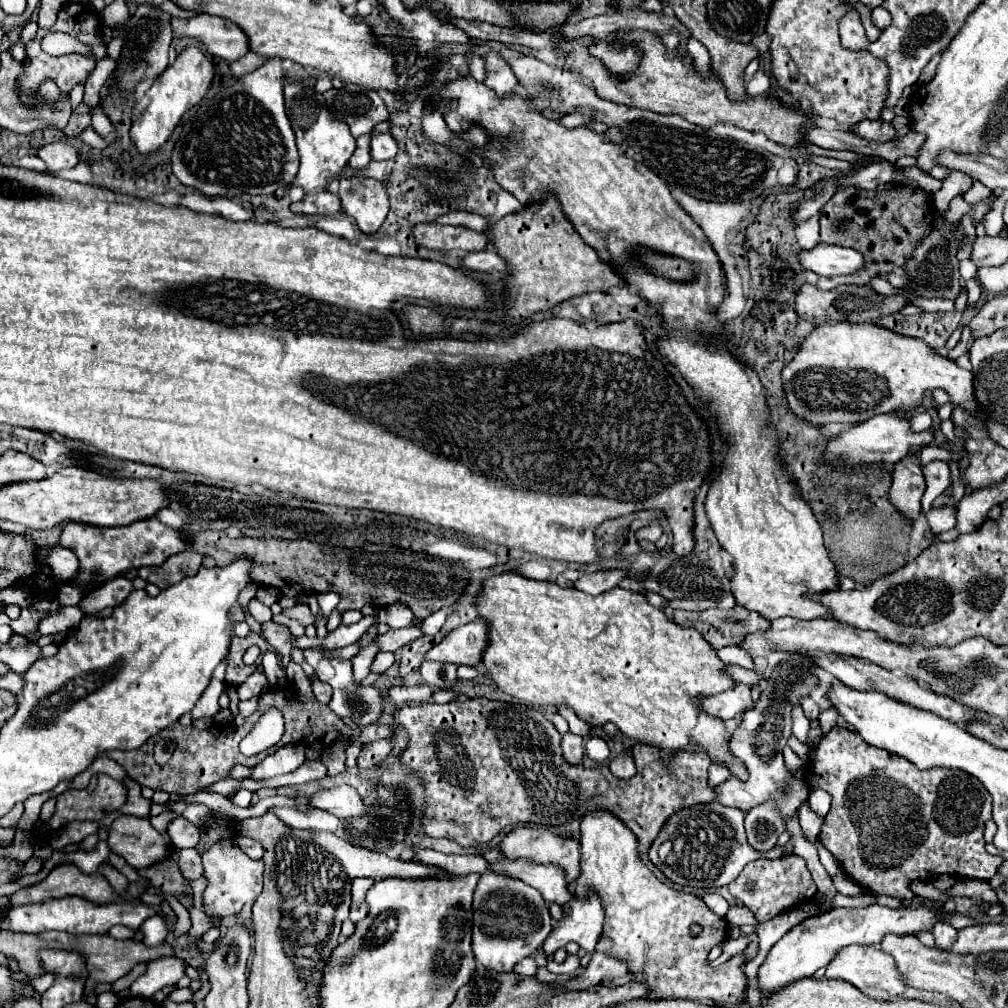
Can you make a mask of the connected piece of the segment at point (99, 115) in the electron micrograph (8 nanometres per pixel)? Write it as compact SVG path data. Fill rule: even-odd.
M96 107L92 112L91 125L102 137L106 137L115 131L114 126L109 122L100 107Z

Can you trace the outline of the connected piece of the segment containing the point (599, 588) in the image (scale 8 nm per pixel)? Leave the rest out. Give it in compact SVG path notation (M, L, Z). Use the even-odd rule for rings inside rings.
M615 568L615 570L603 570L603 572L593 572L589 576L581 576L573 586L581 592L587 594L601 594L611 588L615 588L625 576L629 576L629 570L625 568Z

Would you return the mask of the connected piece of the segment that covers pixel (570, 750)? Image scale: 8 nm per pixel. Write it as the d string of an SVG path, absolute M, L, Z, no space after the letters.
M567 732L561 740L561 748L563 748L563 756L565 756L565 762L569 764L581 764L583 760L583 738L581 736L575 736L571 732Z

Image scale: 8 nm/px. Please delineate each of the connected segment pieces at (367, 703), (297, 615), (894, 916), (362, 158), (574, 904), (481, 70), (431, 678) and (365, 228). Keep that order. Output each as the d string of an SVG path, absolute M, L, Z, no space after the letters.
M307 648L305 650L305 660L315 668L315 674L319 676L319 680L331 684L333 688L333 696L331 696L331 702L327 704L341 720L343 718L353 718L359 726L367 726L371 724L373 720L379 718L381 714L381 708L385 704L383 700L383 694L373 688L373 686L355 686L353 684L353 670L351 670L351 662L349 660L335 660L335 658L325 658L321 654L321 648Z
M298 602L293 608L284 610L283 614L289 618L299 620L304 627L314 624L316 621L316 617L312 615L306 602Z
M867 906L867 908L833 908L831 912L815 918L807 918L795 928L791 928L767 954L765 962L757 970L757 984L763 998L779 992L787 984L803 978L811 978L819 968L827 966L835 956L837 948L849 944L877 944L885 934L915 934L931 930L937 920L941 920L941 910L921 908L887 908L887 906Z
M367 132L367 134L363 134L363 136L357 138L357 150L351 156L351 160L349 160L349 166L353 170L363 170L363 168L369 166L369 162L371 162L369 144L371 144L371 132Z
M589 890L585 896L573 896L567 904L563 904L563 916L565 918L557 924L557 930L549 934L541 950L549 956L557 948L577 942L585 952L593 952L601 938L605 920L605 910L597 892Z
M473 56L473 60L471 60L471 76L473 76L477 82L483 82L483 80L485 80L487 68L485 68L485 60L483 60L483 58Z
M425 662L419 668L421 678L425 680L425 684L429 686L437 686L441 690L449 690L453 688L457 674L455 674L457 666L455 664L441 664L441 662Z
M341 176L339 200L343 212L355 220L363 234L375 234L389 212L385 186L365 176Z

